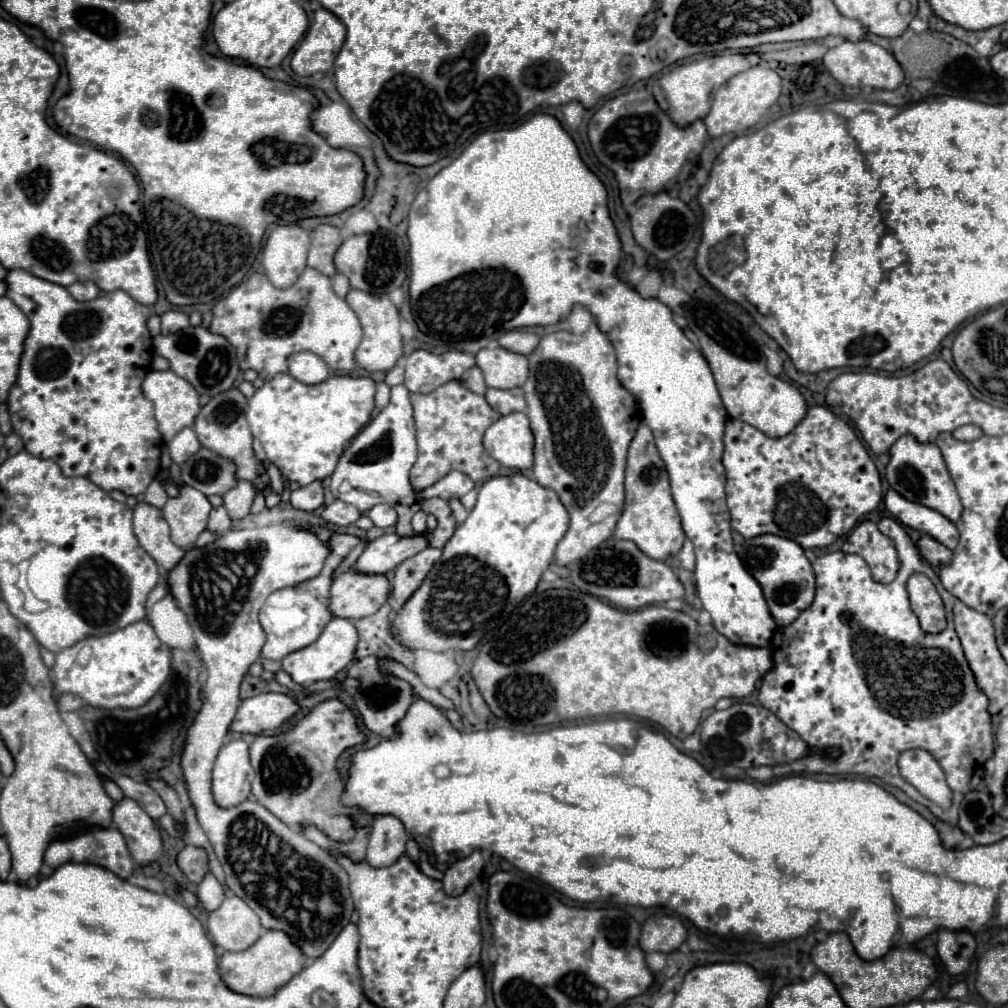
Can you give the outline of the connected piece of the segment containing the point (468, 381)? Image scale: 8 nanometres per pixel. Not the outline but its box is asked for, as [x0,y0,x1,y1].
[461,367,487,395]

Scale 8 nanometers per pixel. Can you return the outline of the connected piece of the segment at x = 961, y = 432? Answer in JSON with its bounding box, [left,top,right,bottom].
[953,425,983,441]

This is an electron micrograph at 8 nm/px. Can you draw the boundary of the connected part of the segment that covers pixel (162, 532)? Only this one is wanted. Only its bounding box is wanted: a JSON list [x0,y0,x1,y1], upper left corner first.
[133,503,187,571]

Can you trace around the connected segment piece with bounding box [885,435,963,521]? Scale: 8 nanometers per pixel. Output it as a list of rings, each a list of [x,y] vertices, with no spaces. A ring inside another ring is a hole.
[[[903,435],[891,445],[889,455],[891,459],[885,467],[885,479],[889,481],[891,489],[895,489],[899,495],[903,495],[909,501],[917,501],[929,509],[939,511],[951,521],[957,521],[961,517],[963,507],[957,489],[947,473],[943,455],[935,443],[919,443],[913,435]]]

